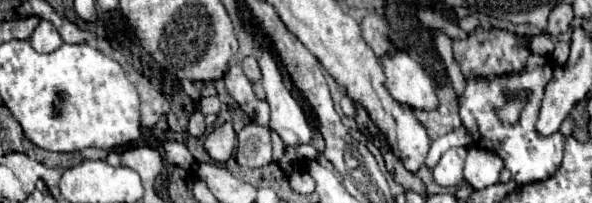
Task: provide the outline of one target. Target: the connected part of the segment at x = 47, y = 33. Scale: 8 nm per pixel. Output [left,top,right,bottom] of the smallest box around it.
[30,21,62,53]

